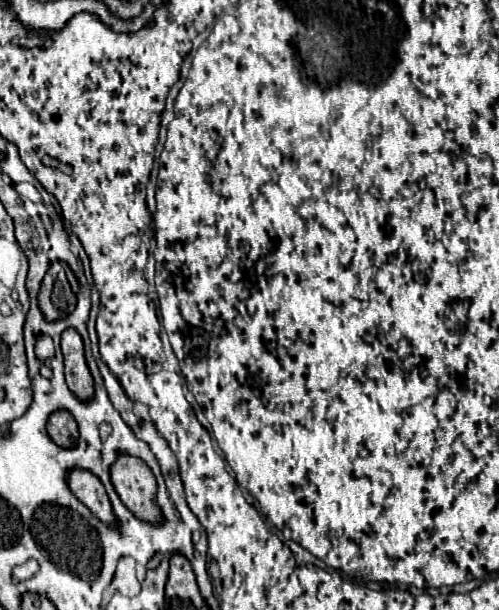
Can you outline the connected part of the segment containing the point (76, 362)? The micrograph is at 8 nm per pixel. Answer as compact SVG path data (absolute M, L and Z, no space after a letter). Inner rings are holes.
M68 328L62 334L62 354L64 354L66 384L68 384L70 392L74 392L74 396L82 402L90 400L94 396L92 374L84 360L82 338L74 328Z

